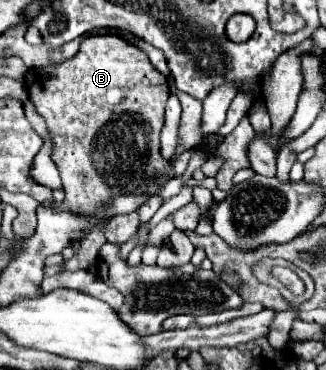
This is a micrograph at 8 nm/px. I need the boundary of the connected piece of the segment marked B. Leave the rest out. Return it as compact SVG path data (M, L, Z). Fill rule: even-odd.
M86 37L72 59L44 69L34 69L34 83L30 69L26 89L38 115L44 117L48 125L48 135L52 137L52 161L60 171L66 191L64 203L54 203L54 207L94 213L102 209L110 197L122 195L124 191L132 193L142 183L156 179L156 173L168 165L168 161L162 161L160 157L160 131L164 127L164 107L170 97L168 79L152 67L150 59L142 51L126 43L122 37Z

